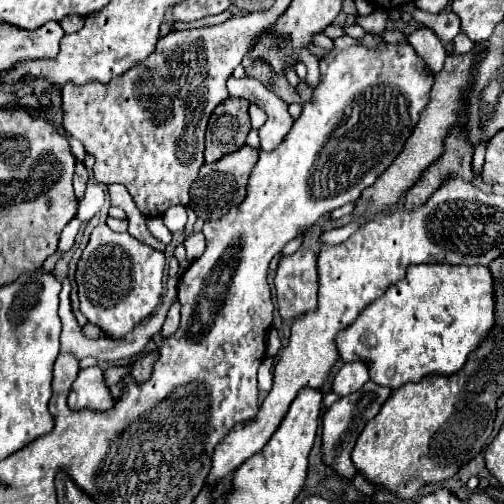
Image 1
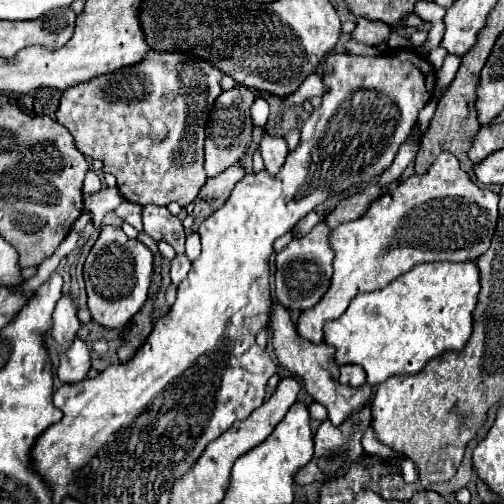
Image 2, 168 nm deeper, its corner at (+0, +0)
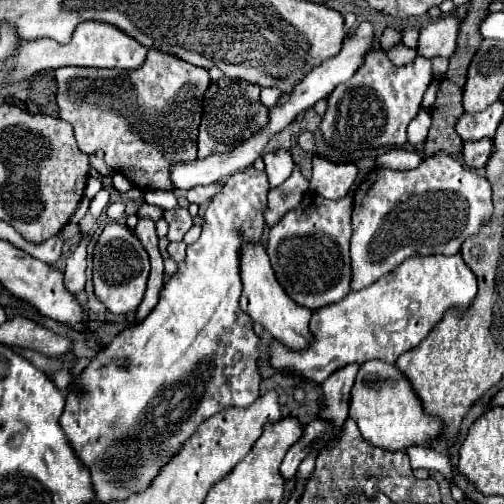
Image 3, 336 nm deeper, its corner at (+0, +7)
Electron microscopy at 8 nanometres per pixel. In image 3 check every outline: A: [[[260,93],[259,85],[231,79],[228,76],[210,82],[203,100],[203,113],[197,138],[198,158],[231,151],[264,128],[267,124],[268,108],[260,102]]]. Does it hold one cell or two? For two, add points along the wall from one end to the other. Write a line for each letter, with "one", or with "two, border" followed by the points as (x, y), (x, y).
A: one

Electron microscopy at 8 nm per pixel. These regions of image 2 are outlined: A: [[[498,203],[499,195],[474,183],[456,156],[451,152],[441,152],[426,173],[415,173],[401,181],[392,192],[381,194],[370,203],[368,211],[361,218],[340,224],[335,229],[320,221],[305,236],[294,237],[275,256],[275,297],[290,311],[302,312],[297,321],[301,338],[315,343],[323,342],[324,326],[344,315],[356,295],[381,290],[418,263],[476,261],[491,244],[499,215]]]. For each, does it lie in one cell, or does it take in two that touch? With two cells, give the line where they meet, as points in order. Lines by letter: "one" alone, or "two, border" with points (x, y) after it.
A: two, border (333, 229), (330, 233), (330, 244), (334, 258), (329, 286), (312, 307), (301, 311)

